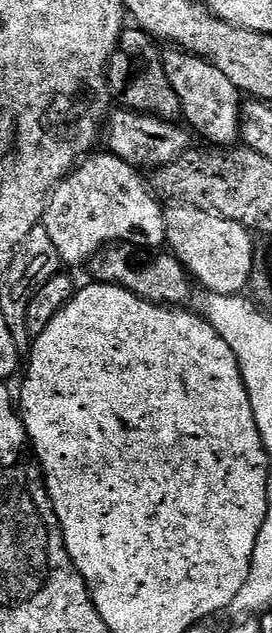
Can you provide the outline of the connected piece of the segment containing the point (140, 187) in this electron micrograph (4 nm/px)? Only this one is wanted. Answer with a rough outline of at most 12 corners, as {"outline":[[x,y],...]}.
{"outline":[[112,152],[54,188],[43,226],[65,266],[165,244],[165,208]]}

